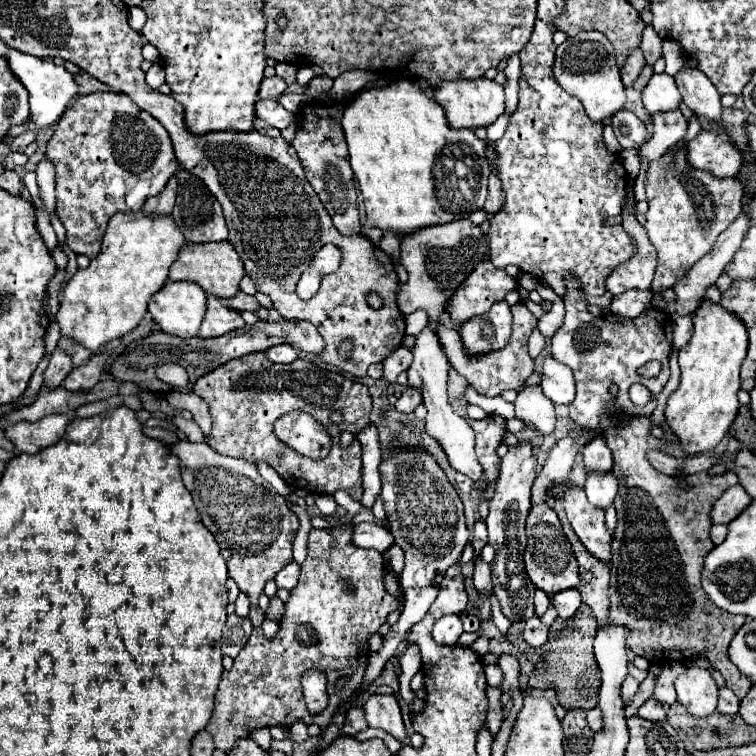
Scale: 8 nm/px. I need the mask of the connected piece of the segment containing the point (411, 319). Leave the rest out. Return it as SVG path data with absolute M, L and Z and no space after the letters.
M417 310L417 312L409 314L409 316L405 316L405 324L407 324L407 334L417 336L427 324L427 314L423 310Z

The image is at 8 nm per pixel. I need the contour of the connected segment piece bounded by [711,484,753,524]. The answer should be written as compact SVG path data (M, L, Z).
M735 484L731 486L713 506L711 510L711 520L713 524L729 524L731 520L735 520L749 504L751 504L751 496L747 496L747 492Z

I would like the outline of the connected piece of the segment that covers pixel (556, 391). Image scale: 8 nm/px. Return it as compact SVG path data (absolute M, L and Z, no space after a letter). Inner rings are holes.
M547 356L545 364L543 364L543 374L541 374L543 394L553 404L571 404L575 398L573 386L575 386L575 380L573 380L571 368L567 368L565 364Z

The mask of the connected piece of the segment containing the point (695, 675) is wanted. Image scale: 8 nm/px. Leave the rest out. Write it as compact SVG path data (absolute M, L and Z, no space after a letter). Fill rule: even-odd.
M691 666L675 680L675 690L679 702L695 716L703 718L717 708L717 684L709 670Z

